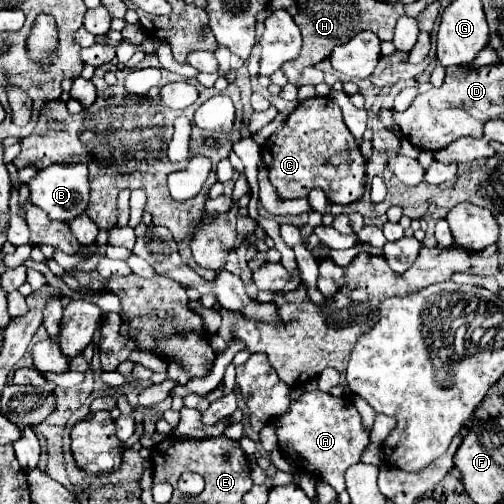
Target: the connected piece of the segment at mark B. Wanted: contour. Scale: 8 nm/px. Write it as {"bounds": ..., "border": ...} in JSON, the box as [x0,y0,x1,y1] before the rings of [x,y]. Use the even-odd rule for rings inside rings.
{"bounds":[29,163,89,223],"border":[[[55,163],[45,169],[41,169],[31,181],[29,181],[31,201],[41,207],[51,219],[69,223],[71,219],[83,215],[89,205],[89,177],[87,177],[87,165],[83,163]]]}

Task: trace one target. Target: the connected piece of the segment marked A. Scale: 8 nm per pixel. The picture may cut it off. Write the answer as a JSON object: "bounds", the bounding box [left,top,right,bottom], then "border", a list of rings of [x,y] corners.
{"bounds":[277,391,369,493],"border":[[[303,391],[297,401],[291,401],[289,411],[281,417],[277,437],[279,447],[287,457],[313,477],[327,481],[337,493],[345,489],[343,475],[347,467],[357,463],[363,449],[369,445],[369,433],[363,429],[355,405],[347,397],[333,397],[323,391]]]}

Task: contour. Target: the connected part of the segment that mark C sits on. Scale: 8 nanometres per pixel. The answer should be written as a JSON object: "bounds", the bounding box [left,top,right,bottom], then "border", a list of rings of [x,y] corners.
{"bounds":[261,97,365,205],"border":[[[329,97],[301,101],[285,125],[261,145],[261,157],[281,199],[307,197],[313,187],[321,187],[331,203],[345,205],[357,201],[365,191],[365,159],[343,123],[339,105]]]}

